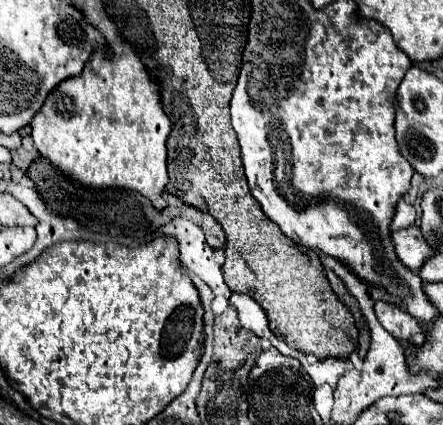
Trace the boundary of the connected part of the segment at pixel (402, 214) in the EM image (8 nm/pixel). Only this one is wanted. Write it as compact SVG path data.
M400 200L398 206L396 206L396 214L394 214L394 220L390 224L392 230L400 230L400 228L406 228L406 226L412 226L416 220L416 212L414 212L414 206Z

